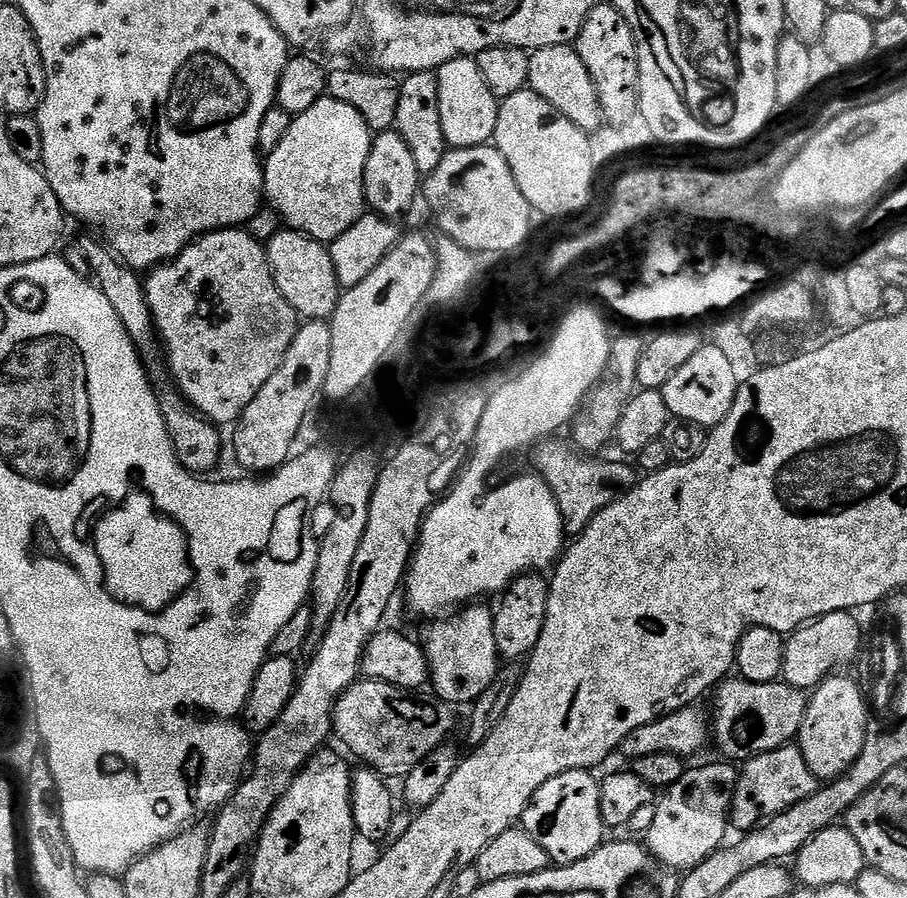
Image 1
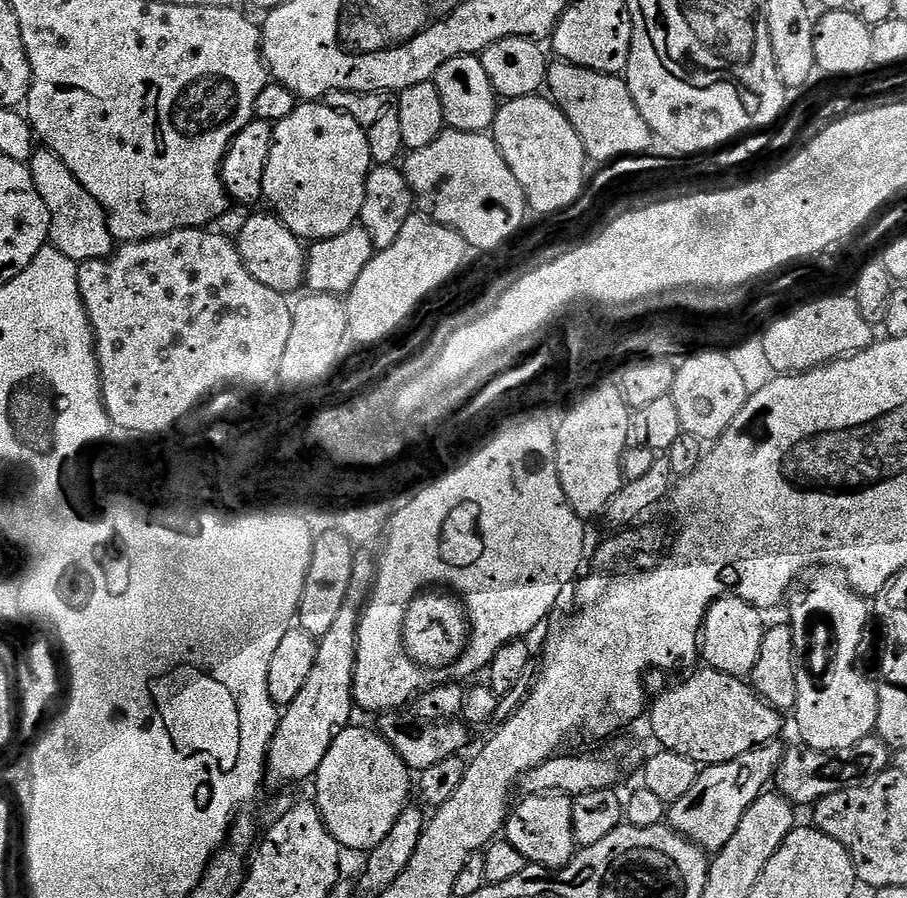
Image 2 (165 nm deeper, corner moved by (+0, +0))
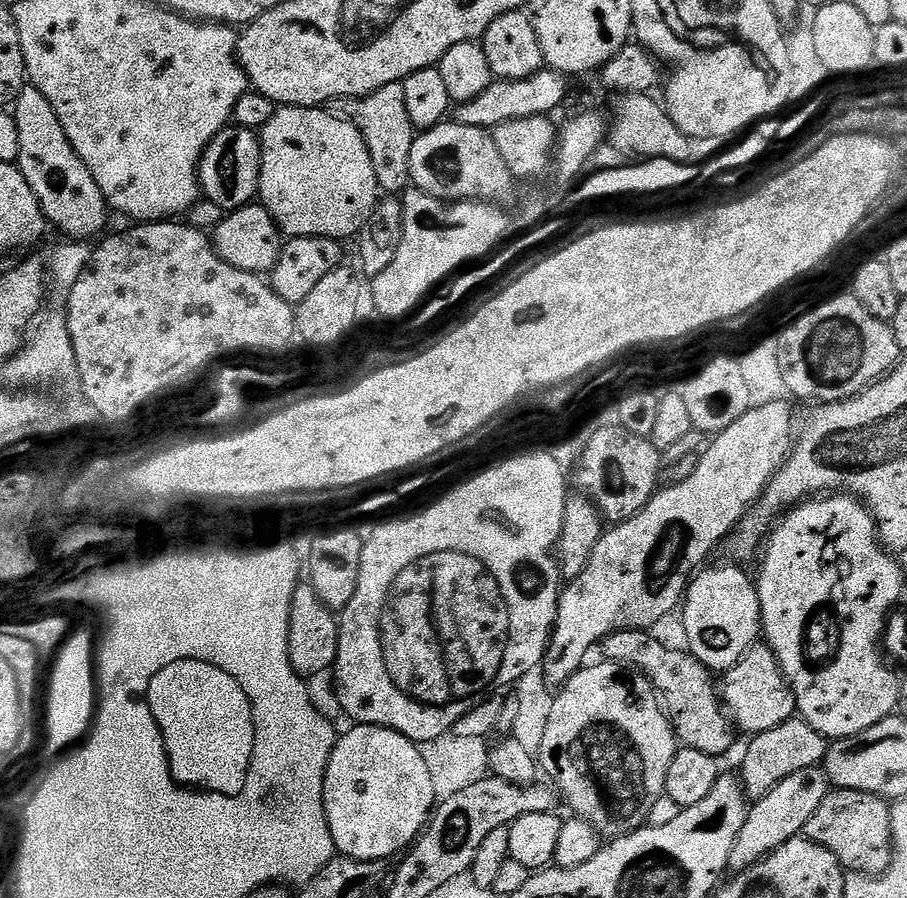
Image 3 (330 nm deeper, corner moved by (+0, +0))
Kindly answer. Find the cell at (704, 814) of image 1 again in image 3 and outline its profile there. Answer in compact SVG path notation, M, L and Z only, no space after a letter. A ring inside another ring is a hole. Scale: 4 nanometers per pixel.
M793 718L782 722L782 726L774 726L774 730L757 732L751 737L748 744L748 753L740 764L738 779L744 786L744 794L749 801L762 799L782 778L790 778L790 774L798 774L798 770L815 768L823 765L824 756L828 752L829 741L814 726L805 720Z

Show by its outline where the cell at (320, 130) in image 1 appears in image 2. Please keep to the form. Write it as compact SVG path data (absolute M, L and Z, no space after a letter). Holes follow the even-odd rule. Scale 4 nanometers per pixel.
M300 102L297 103L296 109L282 122L274 125L272 130L272 149L270 158L266 162L266 174L264 175L264 200L272 203L271 211L279 216L280 221L286 225L293 234L300 237L305 242L315 242L334 238L346 230L357 227L362 210L362 202L366 198L366 178L374 167L374 161L370 154L370 146L366 142L366 134L358 122L354 122L352 116L347 116L345 112L339 112L337 108L329 108L324 102Z

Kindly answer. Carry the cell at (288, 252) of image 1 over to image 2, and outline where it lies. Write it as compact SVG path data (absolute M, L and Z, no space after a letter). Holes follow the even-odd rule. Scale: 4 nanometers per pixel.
M260 210L252 212L250 222L246 222L242 234L234 237L234 243L240 252L242 262L246 270L250 270L250 274L254 274L258 282L262 282L262 286L270 286L270 290L281 294L296 291L299 293L305 287L304 271L308 261L305 241L293 234L280 221L279 216L269 214L267 211L266 213L258 211Z

